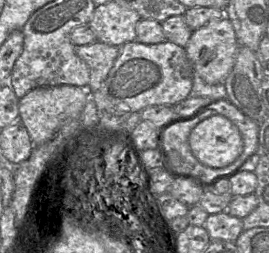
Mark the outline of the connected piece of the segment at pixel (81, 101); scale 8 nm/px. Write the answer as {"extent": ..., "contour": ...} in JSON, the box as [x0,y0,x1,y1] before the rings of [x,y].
{"extent":[19,85,91,148],"contour":[[[55,85],[36,87],[19,99],[20,119],[30,135],[33,148],[35,145],[42,145],[49,141],[67,119],[79,118],[91,94],[89,85],[88,88],[74,85]]]}

